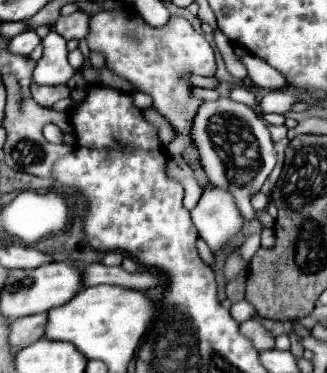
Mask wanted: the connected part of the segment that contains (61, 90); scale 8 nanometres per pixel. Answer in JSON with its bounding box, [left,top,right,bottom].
[32,84,70,108]

